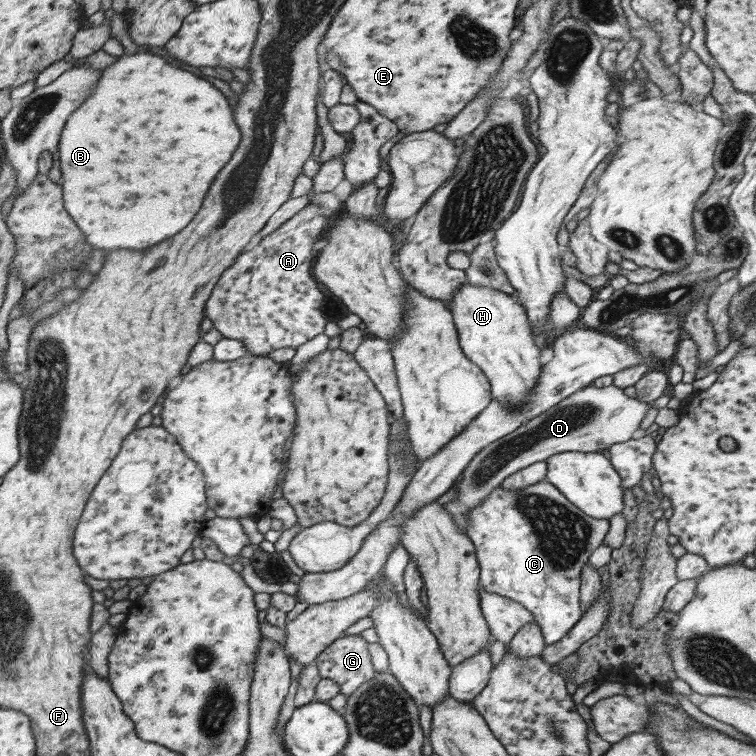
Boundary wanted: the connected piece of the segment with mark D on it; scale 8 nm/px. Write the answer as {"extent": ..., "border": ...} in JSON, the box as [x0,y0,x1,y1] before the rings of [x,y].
{"extent":[444,384,671,534],"border":[[[614,384],[604,388],[589,385],[478,452],[458,480],[458,499],[444,506],[453,514],[459,529],[467,534],[467,512],[484,504],[489,494],[513,472],[518,472],[529,464],[545,461],[559,452],[602,453],[602,450],[609,449],[614,444],[626,442],[640,431],[640,422],[651,406],[666,408],[670,399],[671,395],[668,393],[653,403],[643,403],[636,397],[627,396]]]}

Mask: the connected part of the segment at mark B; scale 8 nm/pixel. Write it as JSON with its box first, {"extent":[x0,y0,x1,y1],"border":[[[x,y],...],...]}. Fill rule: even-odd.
{"extent":[58,51,240,251],"border":[[[140,51],[132,55],[124,54],[104,69],[96,88],[90,94],[90,98],[78,110],[74,110],[74,114],[68,118],[66,126],[62,129],[62,138],[59,142],[58,152],[60,154],[58,156],[60,156],[60,168],[62,168],[64,206],[66,206],[66,212],[78,224],[78,228],[84,232],[88,244],[105,251],[120,249],[140,251],[148,246],[154,247],[154,244],[160,244],[166,238],[172,238],[194,218],[194,214],[200,210],[202,200],[204,200],[210,184],[214,182],[216,174],[232,158],[232,154],[240,142],[240,130],[234,122],[234,114],[232,114],[232,108],[230,108],[226,96],[218,88],[214,88],[208,80],[198,78],[182,68],[168,64],[160,55]]]}

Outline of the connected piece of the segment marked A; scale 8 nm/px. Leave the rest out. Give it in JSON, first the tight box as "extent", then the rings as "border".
{"extent":[205,202,332,357],"border":[[[311,202],[264,238],[258,246],[244,248],[236,257],[230,269],[222,273],[216,282],[208,301],[205,303],[205,316],[208,317],[223,338],[241,340],[252,356],[269,357],[270,352],[281,348],[297,349],[301,344],[317,334],[325,332],[326,318],[320,310],[326,298],[318,288],[318,282],[311,272],[316,254],[322,248],[324,232],[332,226],[330,216],[320,214],[318,205]]]}

